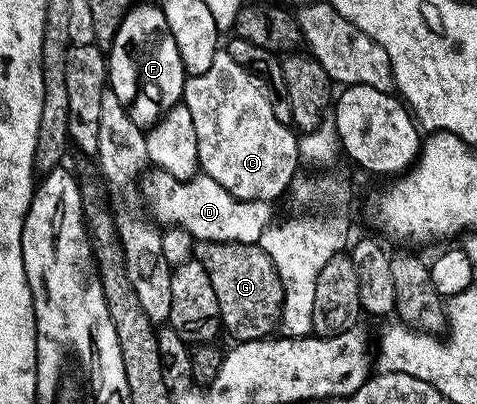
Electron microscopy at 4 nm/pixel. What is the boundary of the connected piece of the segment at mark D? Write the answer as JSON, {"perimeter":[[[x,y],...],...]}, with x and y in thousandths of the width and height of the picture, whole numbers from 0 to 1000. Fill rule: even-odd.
{"perimeter":[[[329,413],[300,441],[298,498],[317,545],[344,562],[398,572],[411,597],[488,597],[535,606],[549,572],[574,547],[572,510],[560,498],[509,498],[486,488],[474,463],[457,463],[457,453],[438,438],[413,433],[377,448]]]}

